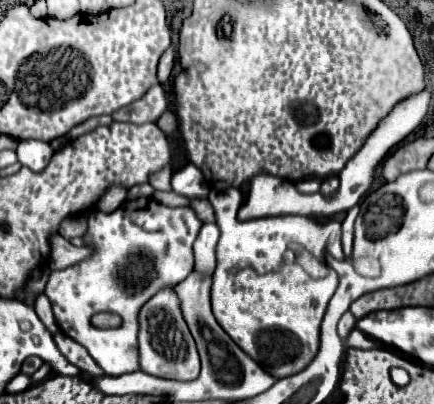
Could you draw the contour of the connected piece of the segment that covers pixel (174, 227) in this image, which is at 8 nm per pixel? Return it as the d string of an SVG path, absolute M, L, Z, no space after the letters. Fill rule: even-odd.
M137 198L137 200L125 200L115 212L93 212L89 216L87 232L83 234L83 242L93 248L93 254L73 266L67 266L63 270L53 270L49 274L49 282L45 288L45 296L51 300L55 322L59 330L79 342L91 358L109 374L109 376L121 376L129 372L139 372L139 310L143 308L145 300L149 296L155 296L159 290L173 286L181 282L191 270L193 270L193 242L199 234L199 228L203 222L195 216L191 208L169 208L153 198ZM99 312L111 312L121 318L121 326L117 328L93 328L91 316Z

